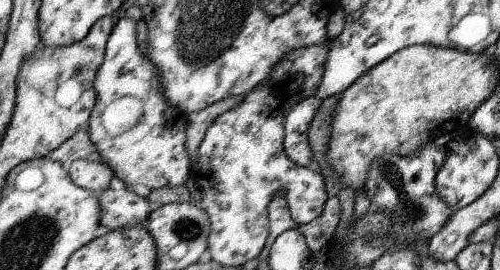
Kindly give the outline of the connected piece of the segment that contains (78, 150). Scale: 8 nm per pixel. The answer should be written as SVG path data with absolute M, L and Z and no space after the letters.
M80 130L73 138L70 138L60 149L50 154L57 162L63 163L68 168L79 159L91 159L103 161L96 142L93 142L90 131Z

